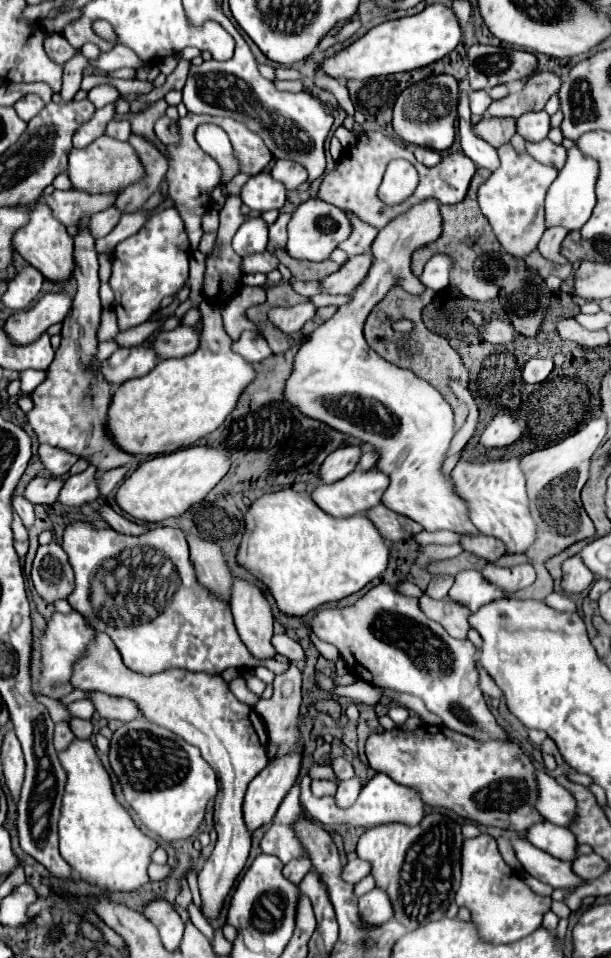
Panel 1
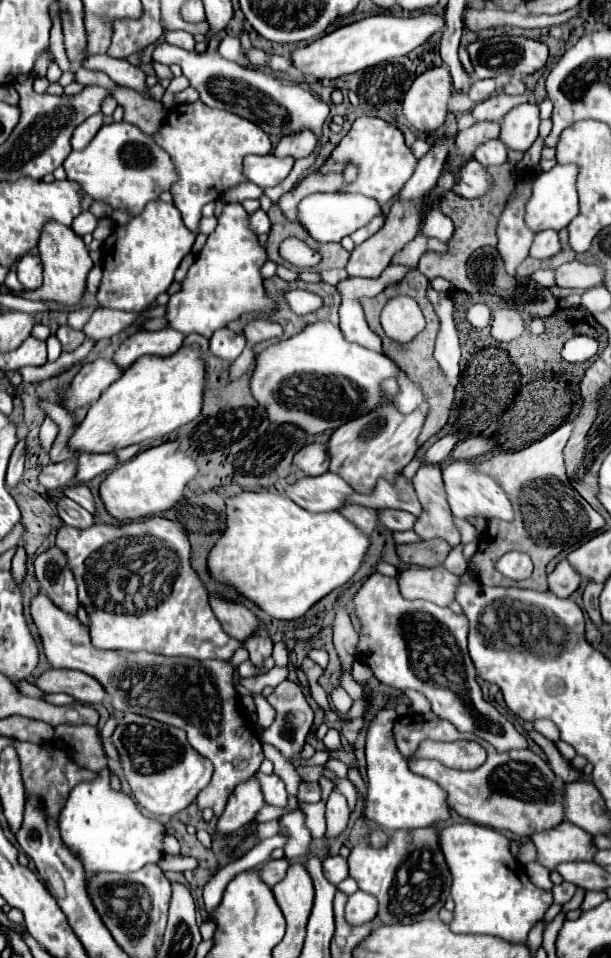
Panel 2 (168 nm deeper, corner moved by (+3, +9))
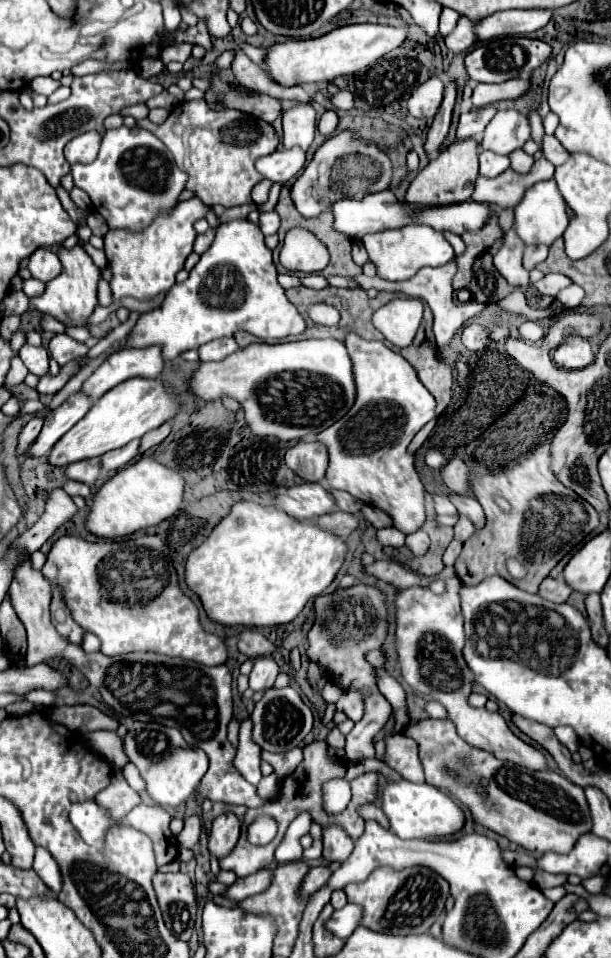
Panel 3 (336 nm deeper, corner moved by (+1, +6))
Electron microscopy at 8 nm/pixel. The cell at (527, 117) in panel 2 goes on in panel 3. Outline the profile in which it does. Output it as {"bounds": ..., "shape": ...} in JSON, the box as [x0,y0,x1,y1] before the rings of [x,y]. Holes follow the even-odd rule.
{"bounds":[481,110,531,154],"shape":[[[499,110],[481,136],[481,148],[497,154],[511,154],[513,150],[523,148],[529,138],[531,128],[527,116],[517,110]]]}

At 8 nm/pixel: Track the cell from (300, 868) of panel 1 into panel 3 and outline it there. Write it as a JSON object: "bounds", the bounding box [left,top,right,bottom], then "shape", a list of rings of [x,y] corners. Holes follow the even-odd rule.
{"bounds":[225,866,273,902],"shape":[[[269,866],[269,868],[263,868],[255,874],[251,874],[251,876],[247,876],[247,878],[237,878],[237,882],[227,888],[225,896],[239,902],[243,898],[249,898],[253,894],[259,894],[259,892],[267,890],[271,880],[273,880],[273,868]]]}

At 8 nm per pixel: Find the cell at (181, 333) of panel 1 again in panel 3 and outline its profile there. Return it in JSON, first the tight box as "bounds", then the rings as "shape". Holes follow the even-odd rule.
{"bounds":[83,346,165,400],"shape":[[[161,346],[147,348],[123,348],[111,354],[83,384],[83,392],[87,392],[93,400],[101,398],[113,386],[141,376],[141,378],[159,378],[165,368],[165,360],[161,356]]]}

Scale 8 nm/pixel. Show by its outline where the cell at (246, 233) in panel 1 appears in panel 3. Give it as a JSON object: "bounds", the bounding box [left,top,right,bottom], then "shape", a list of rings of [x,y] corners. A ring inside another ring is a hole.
{"bounds":[259,212,279,236],"shape":[[[261,212],[261,218],[259,218],[259,228],[265,236],[269,234],[277,234],[277,228],[279,228],[279,216],[275,212]]]}

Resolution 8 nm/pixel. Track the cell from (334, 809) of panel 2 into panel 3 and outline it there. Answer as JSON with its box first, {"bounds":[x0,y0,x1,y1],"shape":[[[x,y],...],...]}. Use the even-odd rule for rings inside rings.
{"bounds":[323,824,353,862],"shape":[[[329,824],[323,828],[323,858],[327,862],[343,862],[353,850],[353,840],[347,838],[347,832],[341,826]]]}

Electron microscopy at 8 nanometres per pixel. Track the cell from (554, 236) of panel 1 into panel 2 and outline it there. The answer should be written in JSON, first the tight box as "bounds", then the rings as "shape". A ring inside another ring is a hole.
{"bounds":[529,231,561,259],"shape":[[[541,231],[533,239],[529,255],[535,259],[547,259],[547,257],[555,255],[559,249],[561,249],[561,245],[559,245],[557,231]]]}

